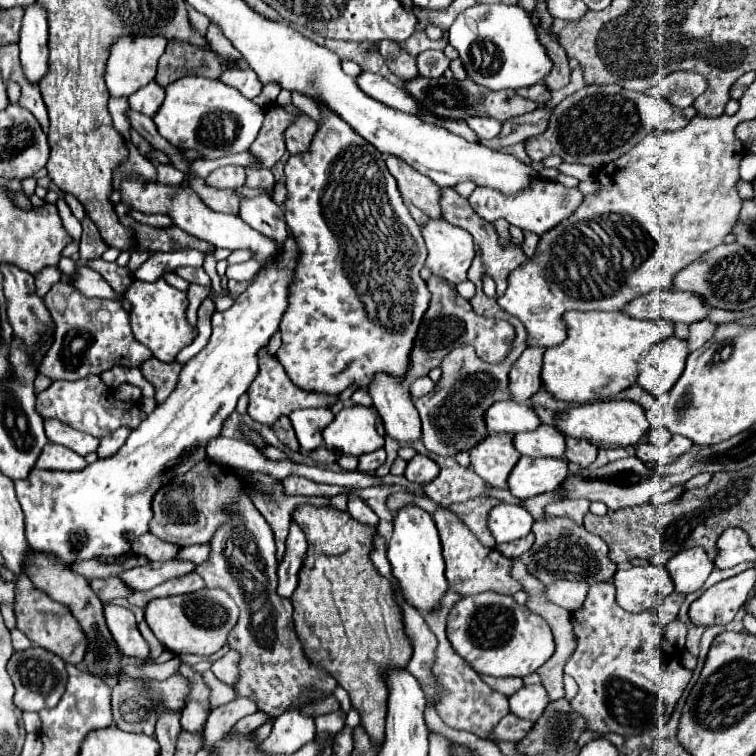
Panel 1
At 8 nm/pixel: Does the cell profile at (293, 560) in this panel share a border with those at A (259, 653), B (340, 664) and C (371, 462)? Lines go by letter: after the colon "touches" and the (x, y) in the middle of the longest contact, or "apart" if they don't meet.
A: touches (277, 584)
B: touches (305, 555)
C: apart

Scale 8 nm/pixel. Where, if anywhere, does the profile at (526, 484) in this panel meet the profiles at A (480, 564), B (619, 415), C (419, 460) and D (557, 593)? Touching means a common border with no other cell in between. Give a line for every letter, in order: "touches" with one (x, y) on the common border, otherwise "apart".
A: apart
B: apart
C: apart
D: apart

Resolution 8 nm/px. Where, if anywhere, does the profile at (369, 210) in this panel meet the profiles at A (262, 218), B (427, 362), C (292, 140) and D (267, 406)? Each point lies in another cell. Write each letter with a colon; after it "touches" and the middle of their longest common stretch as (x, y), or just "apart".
A: touches (285, 221)
B: touches (418, 327)
C: touches (310, 142)
D: touches (299, 385)

